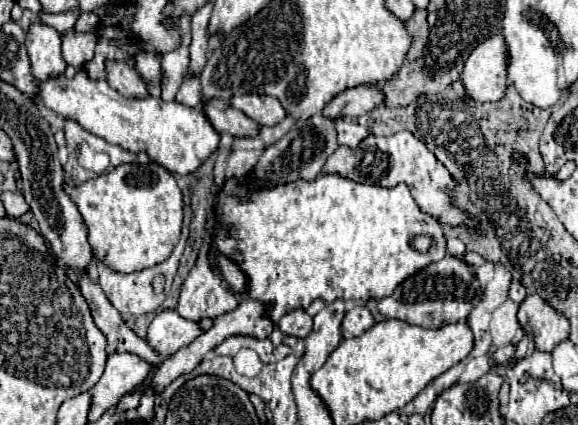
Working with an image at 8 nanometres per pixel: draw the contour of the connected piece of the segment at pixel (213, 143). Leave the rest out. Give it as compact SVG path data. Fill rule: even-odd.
M84 70L74 80L66 76L38 82L40 98L46 108L56 114L76 120L88 132L118 144L130 152L148 152L154 162L160 162L172 174L186 176L218 150L220 134L208 122L202 108L190 108L178 102L164 102L162 98L148 96L144 100L122 98L106 80L92 80Z

